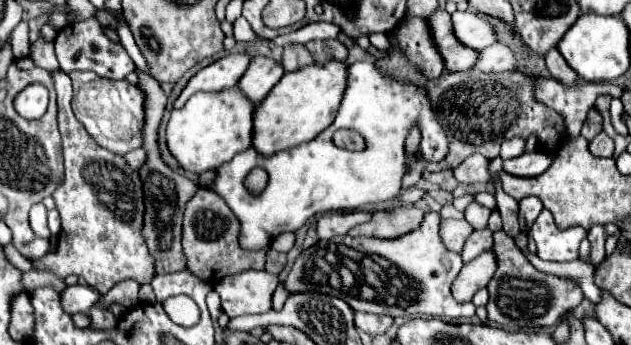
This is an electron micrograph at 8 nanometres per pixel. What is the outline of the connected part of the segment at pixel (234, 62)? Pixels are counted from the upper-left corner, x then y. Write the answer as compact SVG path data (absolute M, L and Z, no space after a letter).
M229 53L221 57L219 61L211 63L209 67L201 69L197 75L191 77L179 99L175 101L175 107L183 107L187 99L197 91L221 91L225 87L233 87L243 77L245 69L249 67L251 57L247 53Z

